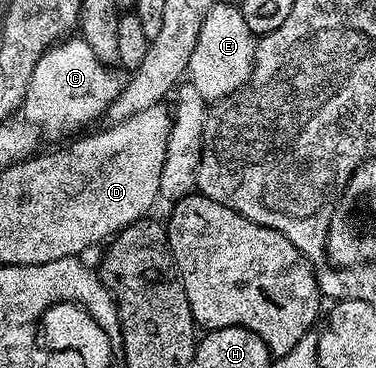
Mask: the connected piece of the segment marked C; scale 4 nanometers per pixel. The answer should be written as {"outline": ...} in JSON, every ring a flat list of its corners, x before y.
{"outline":[[77,35,70,36,68,39,54,45,52,49,48,49,39,59,39,63,35,65,35,71,25,96,24,120,32,125,34,130,41,132,42,129,49,137,65,137,68,133,75,132,80,125,91,124,100,113,102,116,106,112,109,104,121,92,122,82,117,81,117,77,113,72,114,70,110,66,103,64,97,58,95,51,91,51,91,47,87,47,85,40]]}

